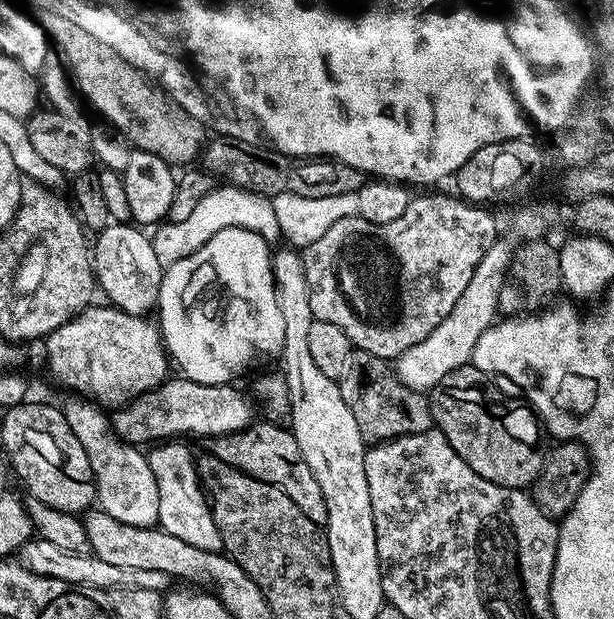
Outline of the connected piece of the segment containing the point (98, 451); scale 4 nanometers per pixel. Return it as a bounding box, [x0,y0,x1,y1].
[61,396,158,529]

